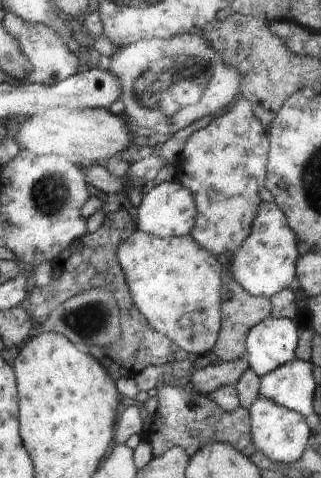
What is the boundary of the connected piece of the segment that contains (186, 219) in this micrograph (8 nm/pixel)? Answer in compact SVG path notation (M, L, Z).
M166 181L150 184L138 207L139 230L160 238L190 236L197 218L195 195L181 182Z

